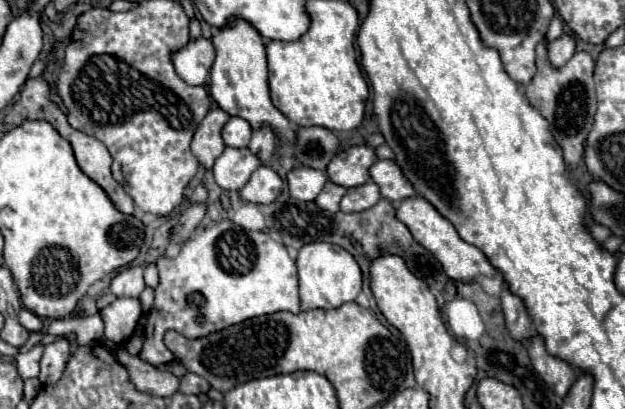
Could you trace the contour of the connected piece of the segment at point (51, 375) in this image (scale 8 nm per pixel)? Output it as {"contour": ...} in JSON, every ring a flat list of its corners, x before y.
{"contour":[[56,339,54,343,44,347,44,355,40,361,40,381,56,383,70,359,70,341,68,339]]}

